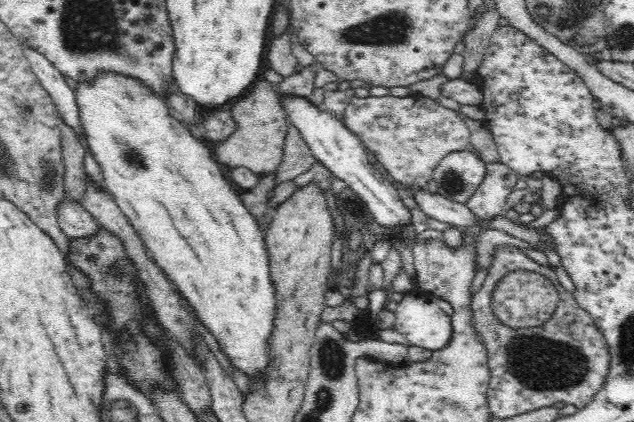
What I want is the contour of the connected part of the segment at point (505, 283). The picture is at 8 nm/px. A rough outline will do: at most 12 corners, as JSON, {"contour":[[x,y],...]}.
{"contour":[[509,271],[490,299],[503,323],[540,323],[557,292],[535,271]]}

